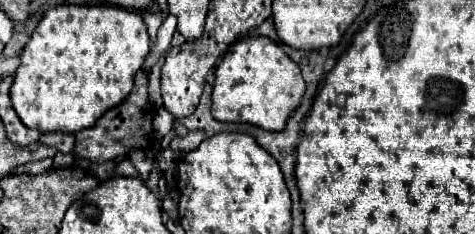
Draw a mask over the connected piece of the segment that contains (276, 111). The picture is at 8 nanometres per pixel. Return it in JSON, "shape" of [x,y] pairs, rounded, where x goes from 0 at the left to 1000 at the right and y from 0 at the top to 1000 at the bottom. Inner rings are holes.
{"shape":[[[516,154],[482,197],[469,231],[448,359],[444,479],[461,521],[533,530],[566,564],[592,564],[642,402],[642,342],[629,282],[558,154]]]}

